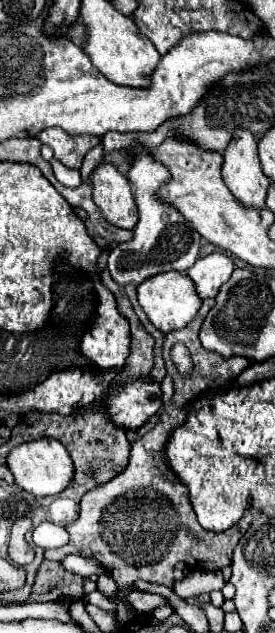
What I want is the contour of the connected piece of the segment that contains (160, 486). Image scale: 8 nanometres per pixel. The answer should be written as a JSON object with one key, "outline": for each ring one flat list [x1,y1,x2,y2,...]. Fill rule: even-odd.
{"outline":[[189,405,186,408,163,406,161,421,143,433,131,447,127,467,115,475,115,479,91,489,85,499,81,499,79,517,65,527,69,531,69,543,45,551,47,561,61,561,67,555,77,553,83,557,93,555,103,563,119,587,131,585,137,579,169,587,175,582,173,572,179,561,203,571,219,571,225,565,231,565,233,549,243,537,247,523,241,521,225,533,201,529,189,503,187,487,173,475,163,457,169,433,183,423,187,411]]}

